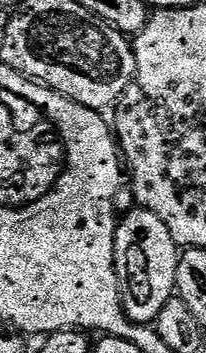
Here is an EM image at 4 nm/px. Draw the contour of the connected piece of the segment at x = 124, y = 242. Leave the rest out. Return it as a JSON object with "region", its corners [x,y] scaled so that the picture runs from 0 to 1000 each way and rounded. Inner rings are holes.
{"region":[[[665,584],[583,615],[558,674],[558,731],[607,884],[665,918],[738,921],[772,878],[791,878],[791,867],[845,847],[859,813],[869,705],[830,674],[830,652],[811,652],[791,618]]]}

